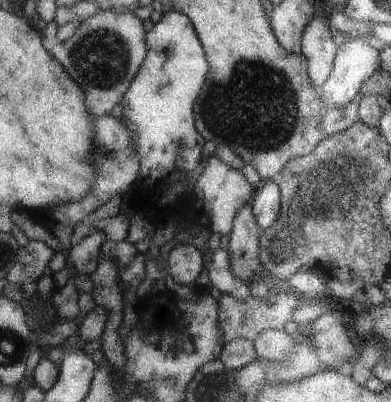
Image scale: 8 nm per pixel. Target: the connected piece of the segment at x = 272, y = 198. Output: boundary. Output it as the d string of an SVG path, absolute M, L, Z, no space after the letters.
M275 179L265 181L262 186L254 190L250 204L257 225L263 230L270 228L281 213L280 185Z

